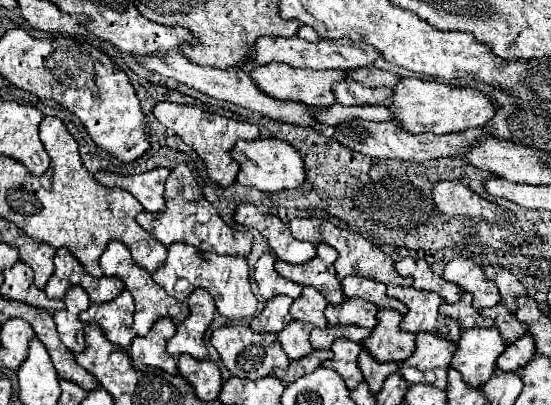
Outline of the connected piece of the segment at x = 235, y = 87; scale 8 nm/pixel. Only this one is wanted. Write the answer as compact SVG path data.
M167 52L167 56L135 56L135 62L139 62L143 68L147 68L149 72L155 72L155 74L161 74L165 78L173 78L189 88L195 88L211 98L217 98L217 100L225 100L225 102L233 102L237 106L243 106L247 110L253 110L253 112L259 112L267 118L273 118L273 120L281 120L281 122L289 122L289 124L299 124L299 126L313 126L315 120L313 120L313 108L305 106L305 104L297 104L297 102L283 102L283 100L273 100L269 98L267 94L263 94L255 84L253 80L249 78L247 72L243 70L219 70L219 68L209 68L209 66L197 66L197 64L191 64L185 56L181 56L179 52Z

